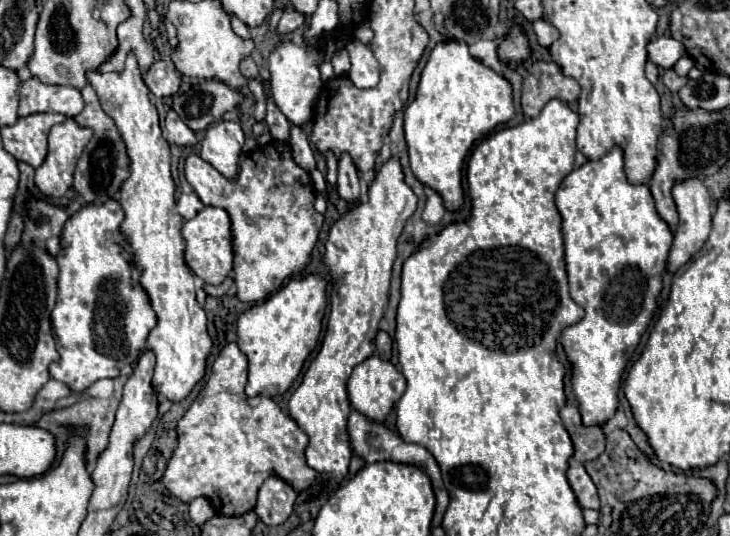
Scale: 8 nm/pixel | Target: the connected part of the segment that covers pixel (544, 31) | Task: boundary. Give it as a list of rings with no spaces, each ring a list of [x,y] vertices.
[[[535,20],[533,30],[535,30],[537,42],[541,46],[551,46],[559,38],[559,30],[555,26],[551,26],[549,22],[545,22],[545,20]]]

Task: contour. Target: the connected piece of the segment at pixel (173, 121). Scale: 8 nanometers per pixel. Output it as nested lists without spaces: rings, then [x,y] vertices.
[[[169,110],[165,116],[165,140],[177,146],[193,146],[197,142],[193,130],[175,114],[175,110]]]

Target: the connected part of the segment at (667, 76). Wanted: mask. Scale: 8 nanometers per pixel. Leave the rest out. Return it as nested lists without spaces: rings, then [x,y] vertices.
[[[671,68],[665,70],[665,74],[663,74],[663,82],[665,82],[665,86],[667,86],[671,92],[677,92],[679,88],[683,88],[683,86],[687,84],[687,80],[689,80],[689,78],[681,78],[681,76],[677,76]]]

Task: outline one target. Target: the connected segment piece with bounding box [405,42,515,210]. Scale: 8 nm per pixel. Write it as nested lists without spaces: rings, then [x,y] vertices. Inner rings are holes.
[[[445,42],[437,44],[429,56],[429,62],[421,74],[417,98],[405,110],[405,138],[409,148],[409,164],[415,178],[433,188],[441,198],[447,210],[461,210],[465,204],[463,196],[463,166],[465,158],[469,156],[473,144],[489,134],[497,124],[505,124],[515,116],[513,98],[511,98],[511,84],[493,72],[491,68],[483,66],[469,54],[465,42]]]

